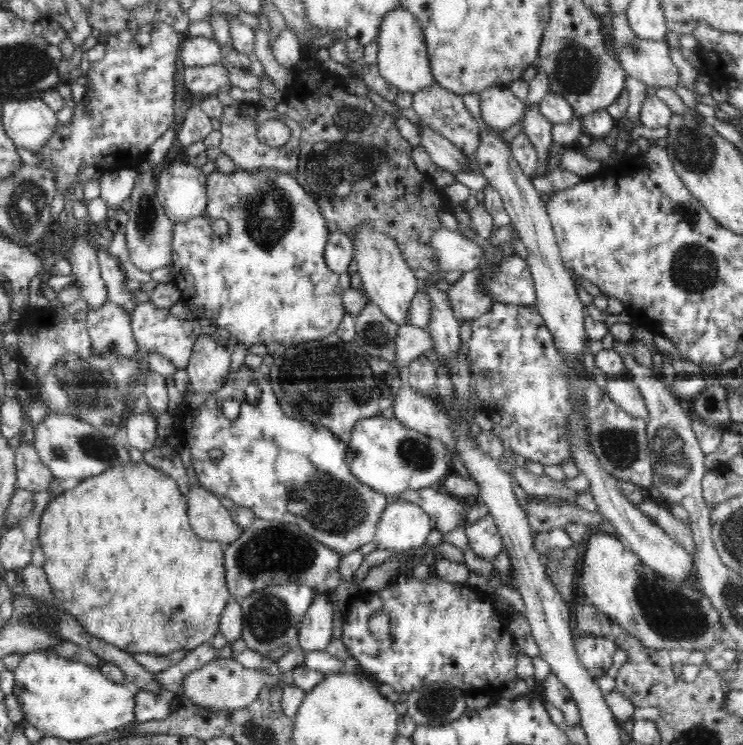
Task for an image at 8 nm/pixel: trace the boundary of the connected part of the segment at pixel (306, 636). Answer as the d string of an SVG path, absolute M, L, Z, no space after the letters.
M319 589L317 598L304 612L299 622L299 645L305 650L320 651L332 640L332 614L334 605L330 603L326 590Z

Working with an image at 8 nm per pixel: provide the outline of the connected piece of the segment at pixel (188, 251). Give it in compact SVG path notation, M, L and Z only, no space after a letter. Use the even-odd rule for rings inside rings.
M263 168L256 170L236 169L230 174L224 174L218 170L213 171L206 177L207 190L207 205L202 214L190 218L186 222L174 223L172 245L172 267L177 273L176 282L181 292L181 301L188 306L194 316L193 320L182 320L174 317L168 310L158 310L152 304L152 301L138 302L136 308L132 310L131 315L131 329L133 330L133 337L136 345L141 351L157 352L162 356L170 359L178 369L183 369L187 366L194 342L198 338L199 320L201 318L209 318L216 324L221 331L227 334L234 334L239 342L244 342L246 345L264 344L269 345L270 342L279 342L280 344L294 346L295 344L308 343L312 340L323 339L332 333L336 333L338 337L345 341L354 341L356 336L355 316L347 313L343 303L344 288L340 285L340 275L328 269L327 262L325 262L324 248L328 244L328 228L326 227L326 218L322 215L322 211L313 196L310 196L302 185L298 182L295 175L290 173L278 172L274 169ZM218 220L226 220L228 224L228 234L218 234L212 224L216 224Z

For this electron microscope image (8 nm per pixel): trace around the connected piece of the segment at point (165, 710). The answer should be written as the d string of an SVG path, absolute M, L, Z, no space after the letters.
M139 691L134 696L136 706L134 706L134 720L138 723L164 720L173 712L170 708L172 695L162 693L158 695L150 691Z

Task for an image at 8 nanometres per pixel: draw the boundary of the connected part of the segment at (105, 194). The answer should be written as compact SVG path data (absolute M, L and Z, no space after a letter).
M131 168L108 169L102 172L99 180L100 198L113 212L120 208L122 202L131 196L137 177L137 170Z

